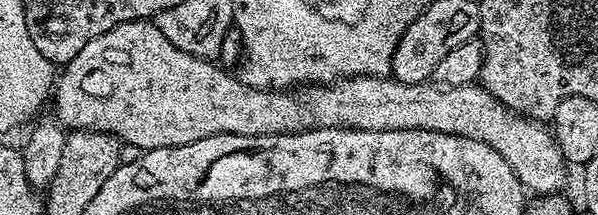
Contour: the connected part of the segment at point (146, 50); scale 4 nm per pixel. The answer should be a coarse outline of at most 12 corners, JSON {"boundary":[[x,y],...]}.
{"boundary":[[121,23],[64,64],[66,129],[143,153],[315,127],[482,139],[557,193],[544,122],[480,85],[247,85]]}

